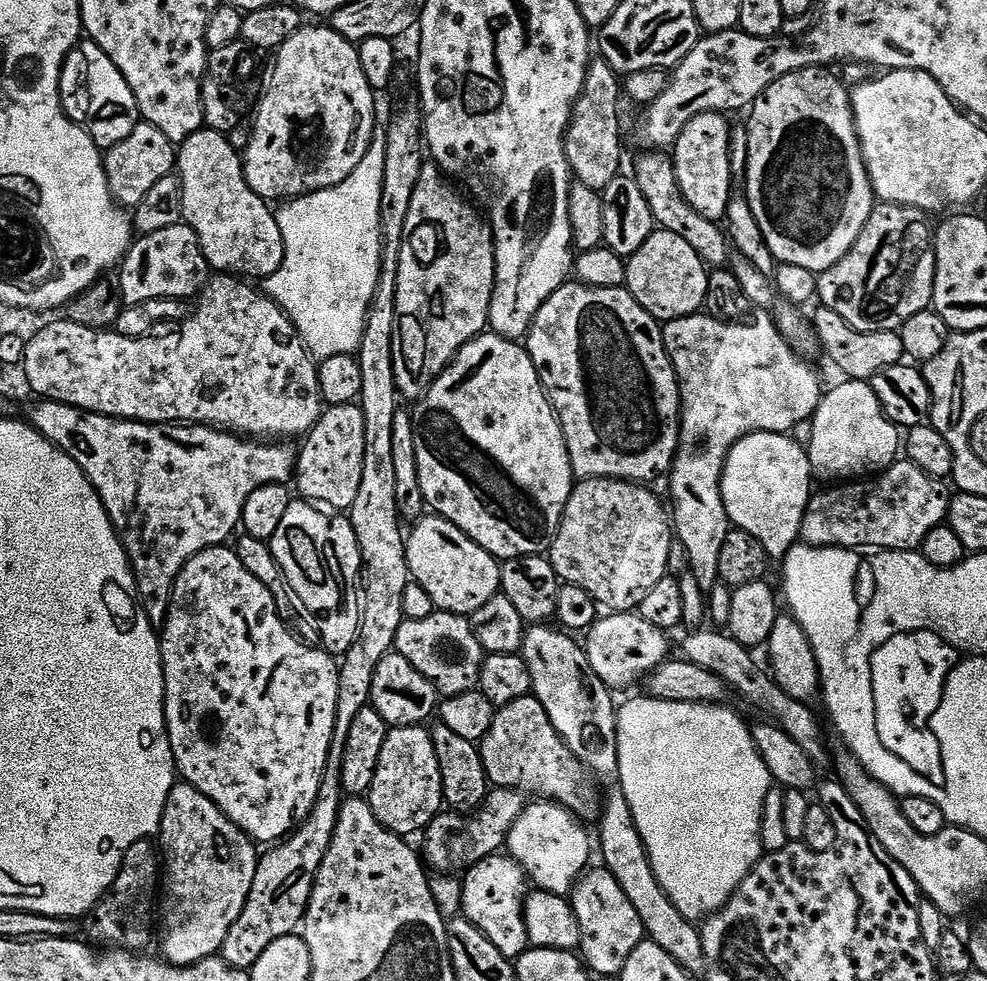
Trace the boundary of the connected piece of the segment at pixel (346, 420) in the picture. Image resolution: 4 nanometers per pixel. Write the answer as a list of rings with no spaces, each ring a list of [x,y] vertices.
[[[356,404],[331,405],[320,413],[320,420],[307,433],[304,442],[294,473],[294,484],[300,487],[299,495],[305,501],[332,510],[351,509],[354,498],[358,498],[358,486],[362,486],[362,466],[368,445],[368,424],[363,410]]]

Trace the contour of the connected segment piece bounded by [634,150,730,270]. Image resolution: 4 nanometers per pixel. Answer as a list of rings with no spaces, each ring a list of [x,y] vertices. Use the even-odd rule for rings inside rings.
[[[664,150],[648,151],[652,152],[646,153],[637,162],[634,179],[636,185],[642,190],[642,198],[648,201],[653,221],[663,231],[678,234],[678,238],[690,242],[690,246],[694,246],[694,250],[698,250],[698,254],[704,259],[705,265],[716,270],[723,269],[729,263],[730,257],[730,241],[725,229],[715,220],[702,218],[685,202],[684,196],[680,193],[680,187],[676,185],[675,159]]]

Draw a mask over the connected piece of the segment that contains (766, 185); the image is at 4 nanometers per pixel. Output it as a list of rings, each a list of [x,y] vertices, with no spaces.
[[[827,67],[803,68],[778,78],[778,82],[771,84],[750,105],[752,117],[748,120],[748,194],[746,194],[746,201],[749,208],[753,212],[758,226],[761,227],[766,246],[769,247],[775,263],[800,266],[815,274],[830,270],[830,266],[837,264],[854,246],[854,242],[858,242],[858,234],[862,234],[874,207],[872,184],[868,181],[868,169],[864,166],[864,155],[860,152],[860,137],[856,134],[856,122],[852,118],[850,92],[847,87],[844,89],[843,82],[832,72],[835,71],[829,70]]]

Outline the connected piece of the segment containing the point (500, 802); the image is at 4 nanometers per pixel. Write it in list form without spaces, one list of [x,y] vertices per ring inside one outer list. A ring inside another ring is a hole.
[[[515,788],[491,789],[487,798],[471,816],[442,812],[425,829],[423,861],[427,864],[464,864],[471,866],[501,851],[507,843],[513,822],[524,812],[527,795]]]

